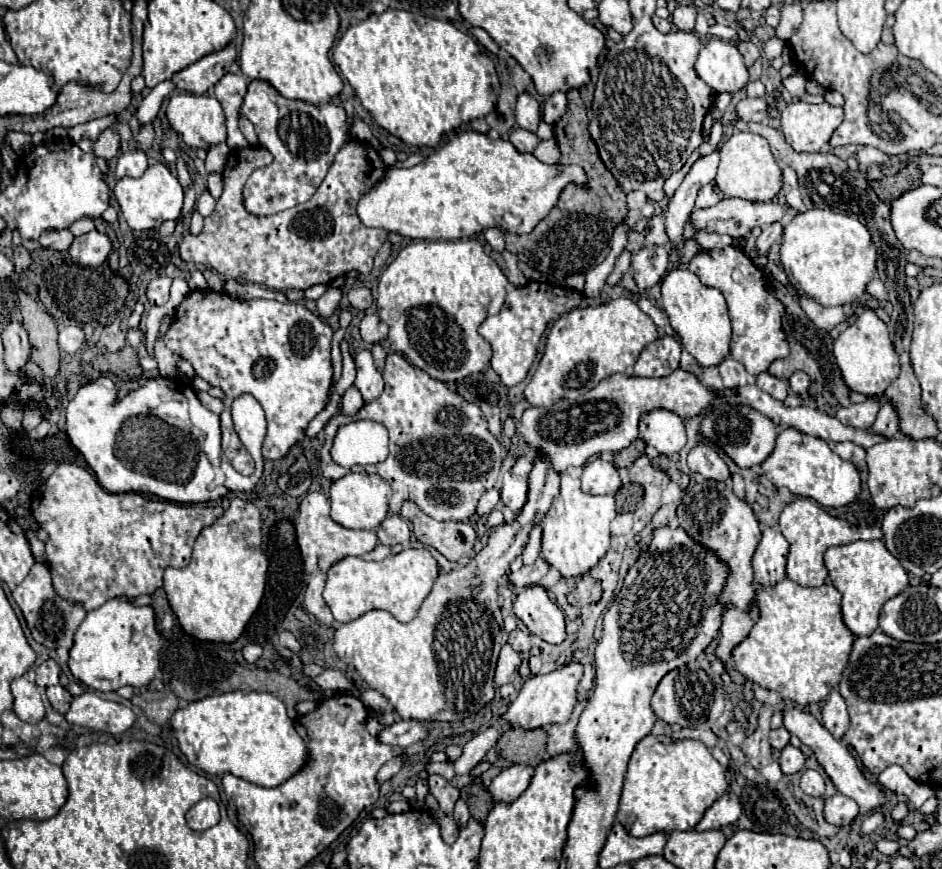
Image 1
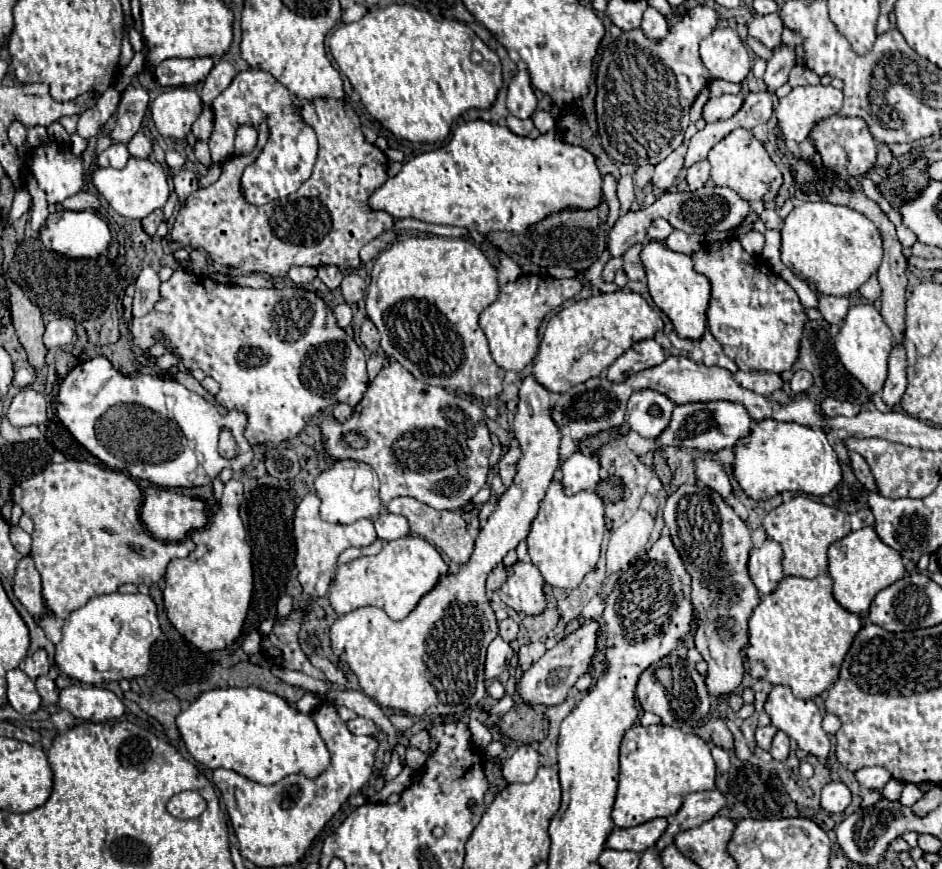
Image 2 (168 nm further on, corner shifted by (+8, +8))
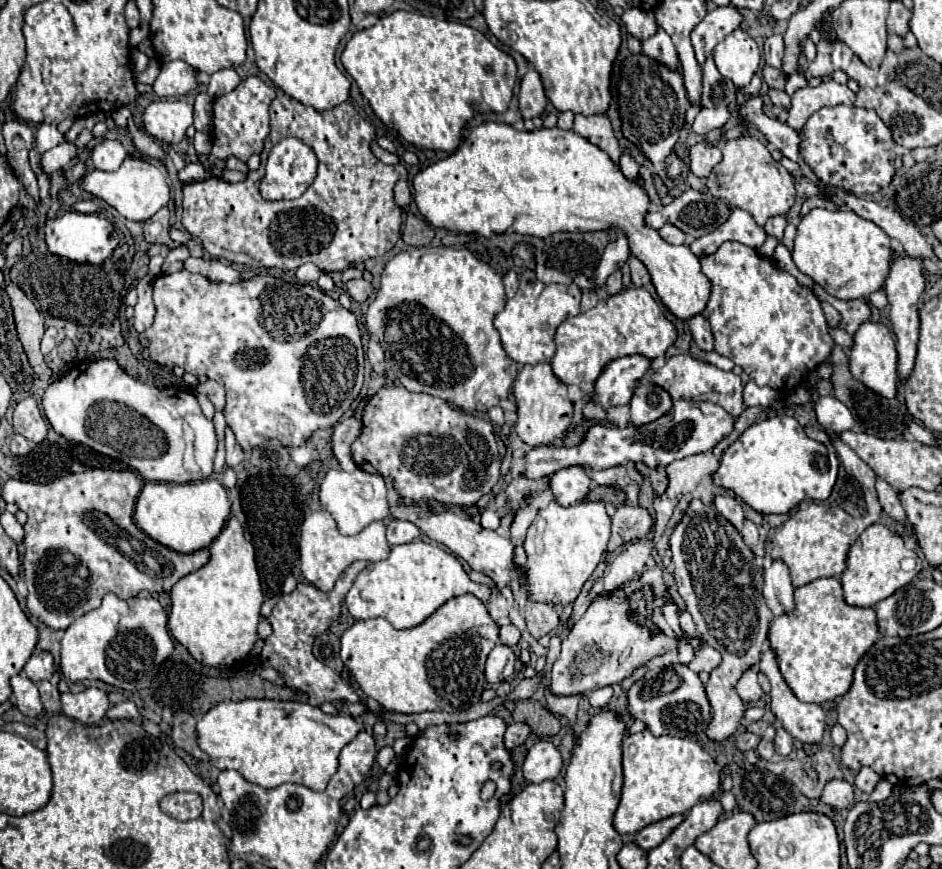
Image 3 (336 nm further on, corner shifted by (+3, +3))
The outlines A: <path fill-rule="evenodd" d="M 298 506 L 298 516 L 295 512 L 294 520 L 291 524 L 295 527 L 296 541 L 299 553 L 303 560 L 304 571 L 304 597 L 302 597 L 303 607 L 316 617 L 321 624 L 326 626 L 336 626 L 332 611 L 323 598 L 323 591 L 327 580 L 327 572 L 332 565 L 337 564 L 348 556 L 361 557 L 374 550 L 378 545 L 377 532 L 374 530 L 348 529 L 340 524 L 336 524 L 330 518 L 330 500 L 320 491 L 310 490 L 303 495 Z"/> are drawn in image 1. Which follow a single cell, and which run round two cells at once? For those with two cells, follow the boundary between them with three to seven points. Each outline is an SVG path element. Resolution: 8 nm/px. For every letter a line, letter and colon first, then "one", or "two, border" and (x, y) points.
A: one

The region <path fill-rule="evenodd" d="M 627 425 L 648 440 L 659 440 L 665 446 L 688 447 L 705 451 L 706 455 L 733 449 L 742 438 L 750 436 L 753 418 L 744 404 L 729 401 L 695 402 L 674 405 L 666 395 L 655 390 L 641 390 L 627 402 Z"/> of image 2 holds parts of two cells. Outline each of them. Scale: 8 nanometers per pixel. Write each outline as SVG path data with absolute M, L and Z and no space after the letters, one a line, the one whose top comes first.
M641 390L629 398L625 421L634 432L654 441L668 429L674 408L666 395L655 390Z
M729 401L695 402L675 405L668 429L660 434L659 440L665 446L688 447L705 451L706 455L733 449L742 438L750 436L753 418L744 404Z

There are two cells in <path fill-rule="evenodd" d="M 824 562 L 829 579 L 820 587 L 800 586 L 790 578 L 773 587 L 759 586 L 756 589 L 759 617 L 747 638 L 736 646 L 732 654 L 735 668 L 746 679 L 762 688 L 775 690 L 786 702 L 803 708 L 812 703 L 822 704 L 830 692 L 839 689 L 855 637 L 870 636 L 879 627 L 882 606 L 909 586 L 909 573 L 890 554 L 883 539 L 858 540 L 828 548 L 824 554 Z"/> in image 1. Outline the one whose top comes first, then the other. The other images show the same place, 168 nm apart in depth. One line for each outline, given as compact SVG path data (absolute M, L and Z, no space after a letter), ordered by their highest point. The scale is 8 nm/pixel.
M883 539L858 540L828 548L824 554L824 562L829 572L828 582L842 595L841 612L844 624L853 632L854 637L870 636L879 627L882 606L909 586L909 573L890 554Z
M786 578L773 587L759 586L756 589L759 617L747 638L738 644L732 658L735 668L746 679L762 688L775 690L786 702L807 708L812 703L821 703L833 690L839 689L843 670L855 642L853 632L844 624L841 612L842 595L831 582L820 587L805 587Z

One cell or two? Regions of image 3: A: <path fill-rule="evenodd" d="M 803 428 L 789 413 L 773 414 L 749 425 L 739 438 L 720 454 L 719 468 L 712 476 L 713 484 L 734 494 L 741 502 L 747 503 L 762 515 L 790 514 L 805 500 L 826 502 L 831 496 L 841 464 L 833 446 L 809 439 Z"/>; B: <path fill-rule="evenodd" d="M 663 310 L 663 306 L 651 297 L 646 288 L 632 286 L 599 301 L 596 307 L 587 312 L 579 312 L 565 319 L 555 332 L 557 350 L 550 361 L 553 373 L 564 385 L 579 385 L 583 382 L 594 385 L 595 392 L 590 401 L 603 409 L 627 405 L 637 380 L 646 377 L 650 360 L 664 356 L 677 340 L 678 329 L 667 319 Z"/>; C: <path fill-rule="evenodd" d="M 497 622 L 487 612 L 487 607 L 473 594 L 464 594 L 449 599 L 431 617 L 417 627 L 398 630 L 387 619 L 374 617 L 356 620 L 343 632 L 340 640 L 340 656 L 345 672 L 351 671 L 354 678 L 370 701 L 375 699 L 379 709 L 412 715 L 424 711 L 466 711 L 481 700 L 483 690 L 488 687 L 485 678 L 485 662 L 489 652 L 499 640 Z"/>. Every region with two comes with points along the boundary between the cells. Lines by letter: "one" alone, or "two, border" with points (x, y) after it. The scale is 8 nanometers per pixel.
A: one
B: two, border (650, 359), (642, 354), (629, 354), (613, 358), (600, 371), (593, 384)
C: one

